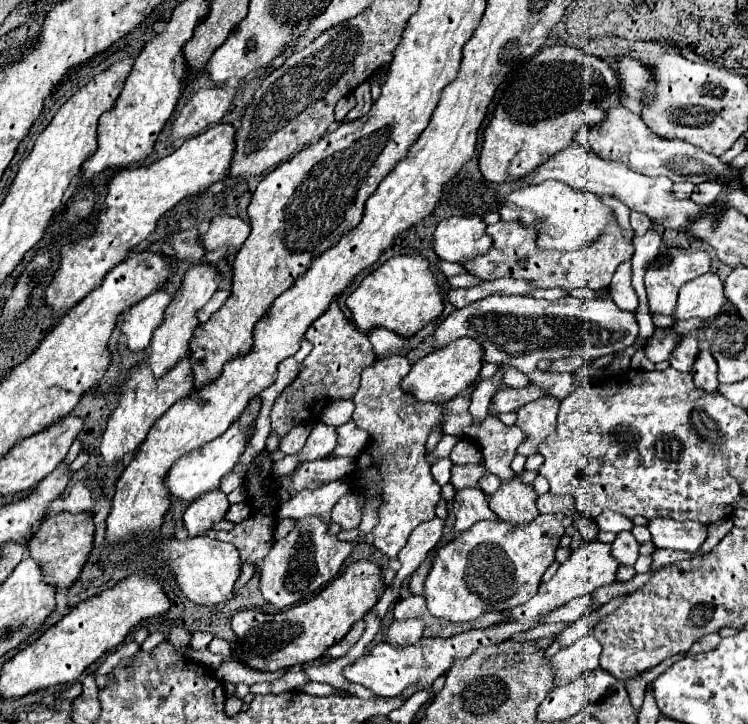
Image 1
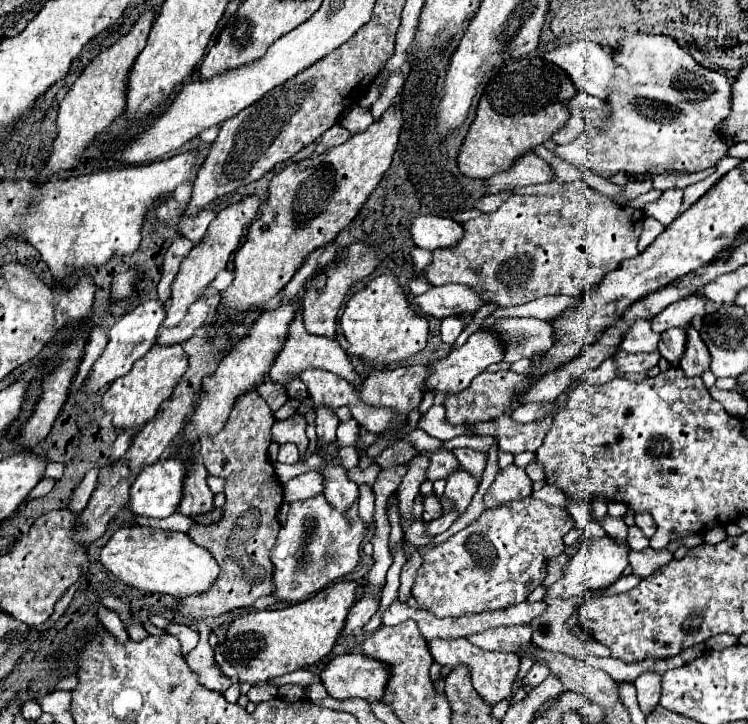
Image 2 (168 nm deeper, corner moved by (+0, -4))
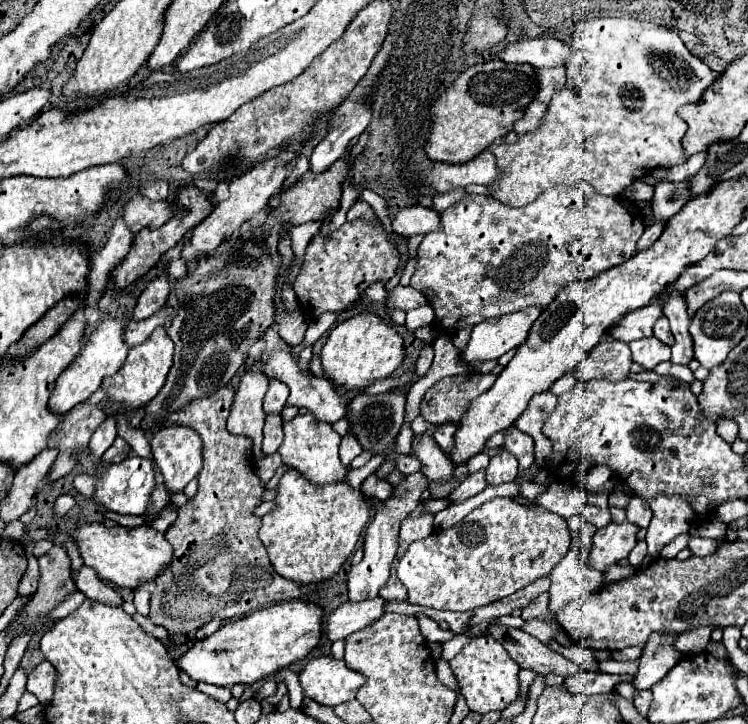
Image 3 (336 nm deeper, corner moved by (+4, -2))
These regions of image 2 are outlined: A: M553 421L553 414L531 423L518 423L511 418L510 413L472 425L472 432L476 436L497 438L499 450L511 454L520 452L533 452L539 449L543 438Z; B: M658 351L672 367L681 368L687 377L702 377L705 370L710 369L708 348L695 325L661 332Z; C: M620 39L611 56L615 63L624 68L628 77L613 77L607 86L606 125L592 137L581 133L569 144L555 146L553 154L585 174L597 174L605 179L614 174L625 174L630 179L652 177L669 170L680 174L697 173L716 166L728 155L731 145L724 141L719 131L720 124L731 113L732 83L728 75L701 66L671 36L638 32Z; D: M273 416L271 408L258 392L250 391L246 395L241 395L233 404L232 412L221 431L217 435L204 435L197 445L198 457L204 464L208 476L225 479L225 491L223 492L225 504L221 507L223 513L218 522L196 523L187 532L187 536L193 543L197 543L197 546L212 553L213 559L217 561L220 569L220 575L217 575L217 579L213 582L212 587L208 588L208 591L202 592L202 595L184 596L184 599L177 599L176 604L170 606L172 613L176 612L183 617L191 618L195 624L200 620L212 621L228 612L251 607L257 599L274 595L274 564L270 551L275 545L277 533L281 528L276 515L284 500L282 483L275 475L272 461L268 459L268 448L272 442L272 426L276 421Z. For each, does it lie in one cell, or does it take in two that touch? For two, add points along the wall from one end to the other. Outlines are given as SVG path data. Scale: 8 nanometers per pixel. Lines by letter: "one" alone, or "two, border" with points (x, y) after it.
A: one
B: two, border (686, 329), (684, 352), (680, 357), (679, 366)
C: one
D: one

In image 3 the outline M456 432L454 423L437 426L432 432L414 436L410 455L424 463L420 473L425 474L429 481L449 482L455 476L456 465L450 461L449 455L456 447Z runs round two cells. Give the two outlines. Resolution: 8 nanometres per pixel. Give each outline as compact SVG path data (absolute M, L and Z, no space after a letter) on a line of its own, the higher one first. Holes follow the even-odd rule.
M445 424L433 428L432 438L435 439L435 442L441 448L442 453L452 454L452 451L456 447L456 432L457 426L454 424Z
M432 432L415 435L412 442L410 455L420 458L421 463L424 463L424 469L420 473L425 474L429 481L449 482L455 476L456 465L450 461L448 454L442 453L432 438Z

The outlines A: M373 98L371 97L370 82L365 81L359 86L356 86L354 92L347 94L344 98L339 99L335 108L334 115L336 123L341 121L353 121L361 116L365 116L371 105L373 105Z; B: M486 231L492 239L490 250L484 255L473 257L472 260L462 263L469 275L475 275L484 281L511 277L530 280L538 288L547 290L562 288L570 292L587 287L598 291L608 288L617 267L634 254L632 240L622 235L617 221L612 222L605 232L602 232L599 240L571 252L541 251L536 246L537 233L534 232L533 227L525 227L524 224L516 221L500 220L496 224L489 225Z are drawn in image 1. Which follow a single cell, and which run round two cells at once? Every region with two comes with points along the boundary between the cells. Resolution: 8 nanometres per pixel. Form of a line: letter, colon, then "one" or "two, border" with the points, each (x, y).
A: two, border (353, 93), (355, 103), (346, 113), (344, 120)
B: one

